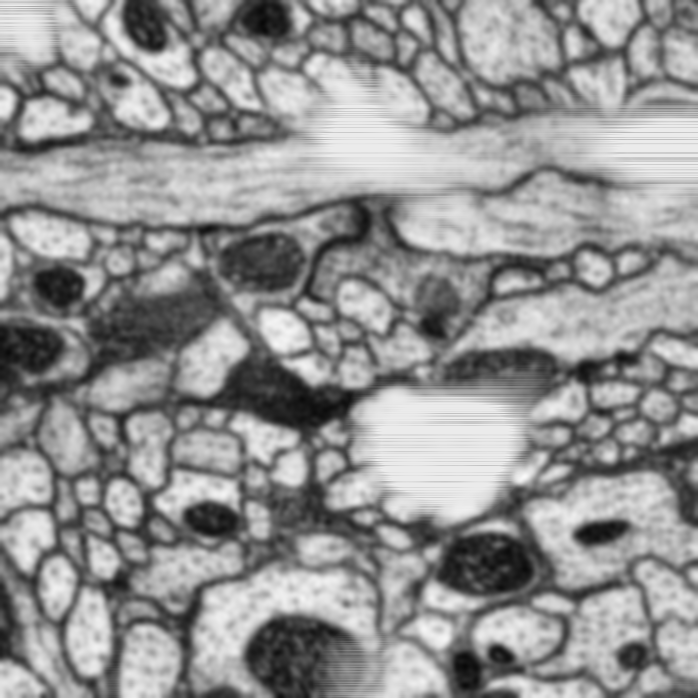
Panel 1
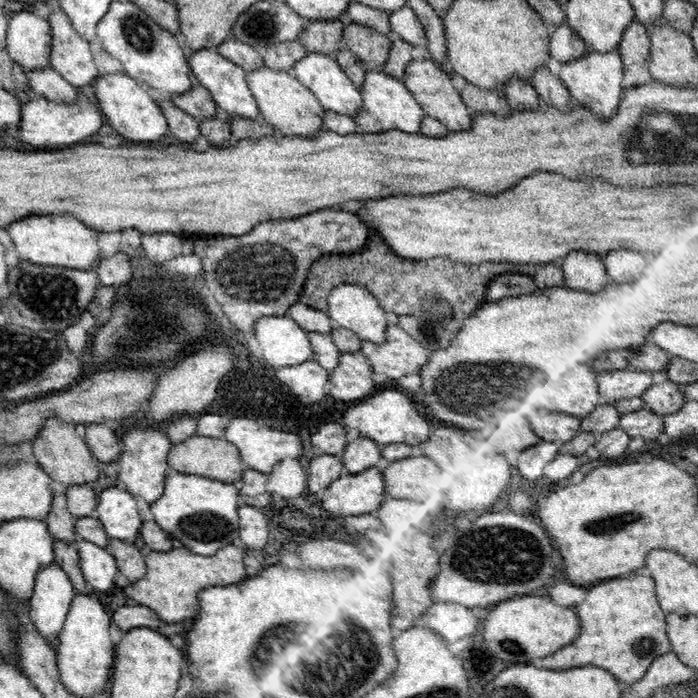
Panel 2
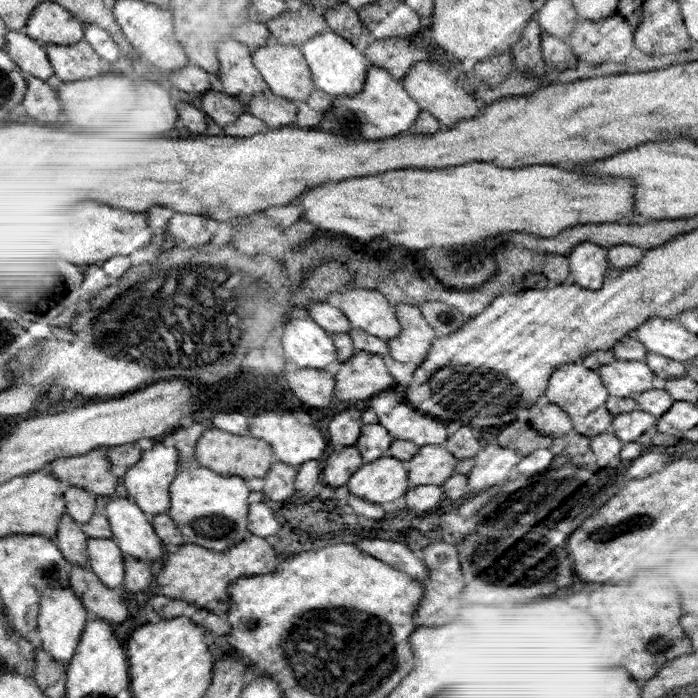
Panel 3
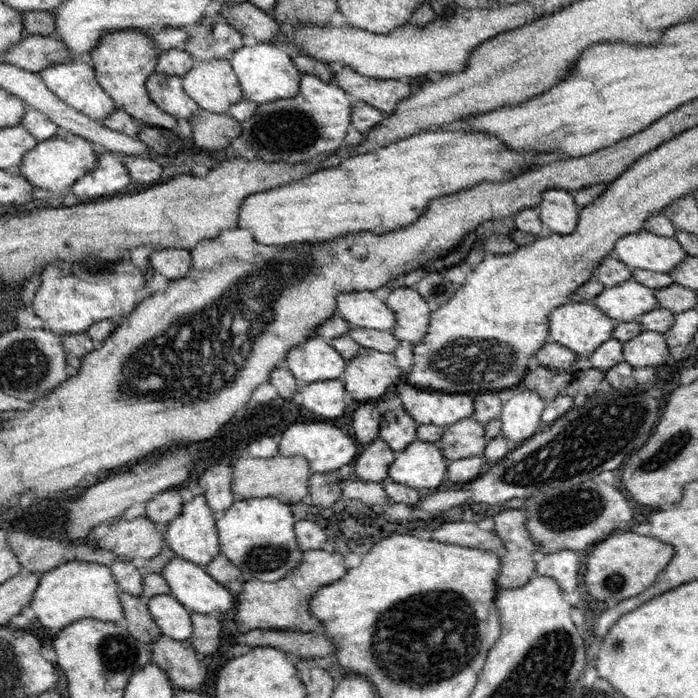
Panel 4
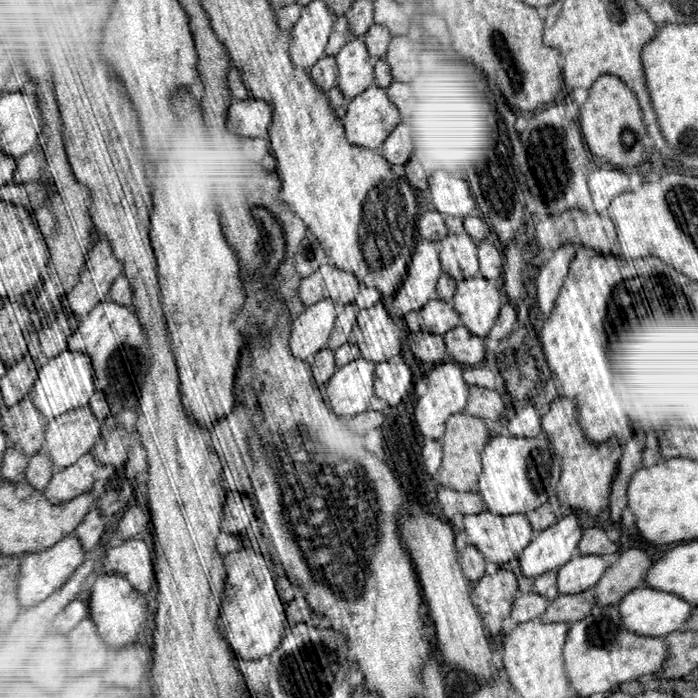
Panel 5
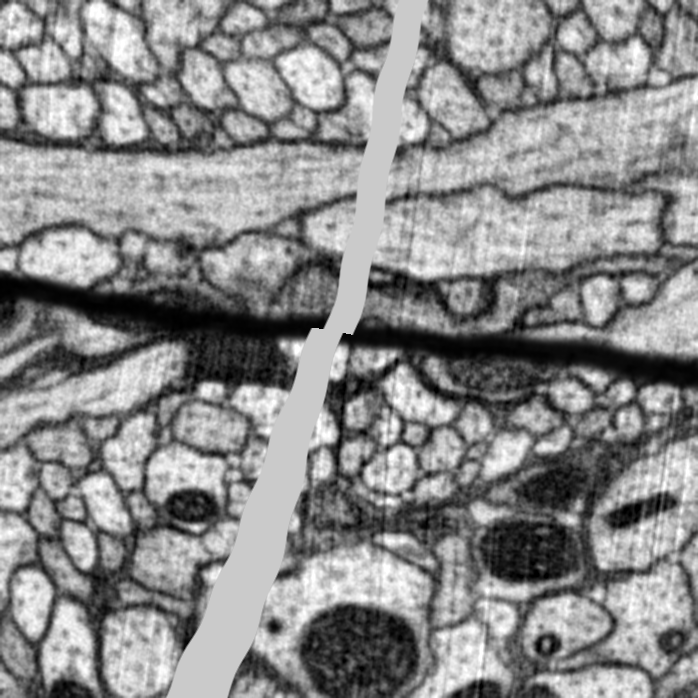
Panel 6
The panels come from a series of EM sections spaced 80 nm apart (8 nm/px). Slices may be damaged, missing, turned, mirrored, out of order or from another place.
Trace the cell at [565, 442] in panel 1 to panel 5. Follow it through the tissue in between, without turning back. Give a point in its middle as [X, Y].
[401, 142]

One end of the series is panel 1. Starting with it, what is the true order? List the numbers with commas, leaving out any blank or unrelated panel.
1, 2, 6, 3, 5, 4

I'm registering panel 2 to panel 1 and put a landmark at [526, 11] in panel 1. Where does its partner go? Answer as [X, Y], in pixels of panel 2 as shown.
[519, 18]

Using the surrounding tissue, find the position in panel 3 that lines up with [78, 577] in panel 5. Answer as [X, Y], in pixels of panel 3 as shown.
[143, 61]

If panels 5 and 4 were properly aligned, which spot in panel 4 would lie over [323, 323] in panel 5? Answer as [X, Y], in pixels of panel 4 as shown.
[370, 319]

